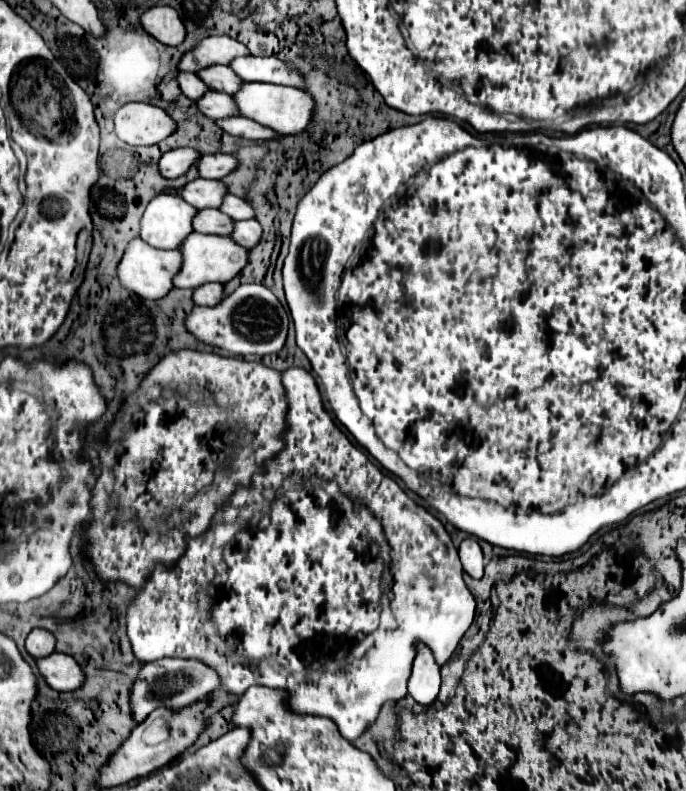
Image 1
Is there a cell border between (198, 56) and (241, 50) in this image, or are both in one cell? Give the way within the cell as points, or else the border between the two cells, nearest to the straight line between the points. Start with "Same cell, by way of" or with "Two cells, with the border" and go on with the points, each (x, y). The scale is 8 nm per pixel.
Same cell, by way of (219, 52)

